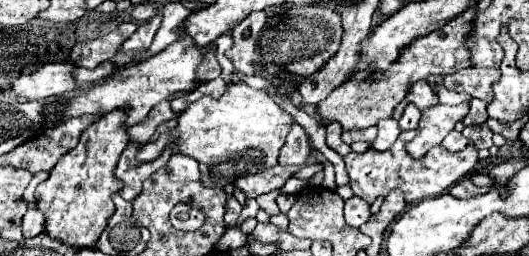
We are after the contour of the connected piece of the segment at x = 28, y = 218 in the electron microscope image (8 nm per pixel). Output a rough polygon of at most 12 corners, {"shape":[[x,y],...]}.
{"shape":[[40,209],[26,211],[22,219],[24,237],[42,231],[44,217]]}

